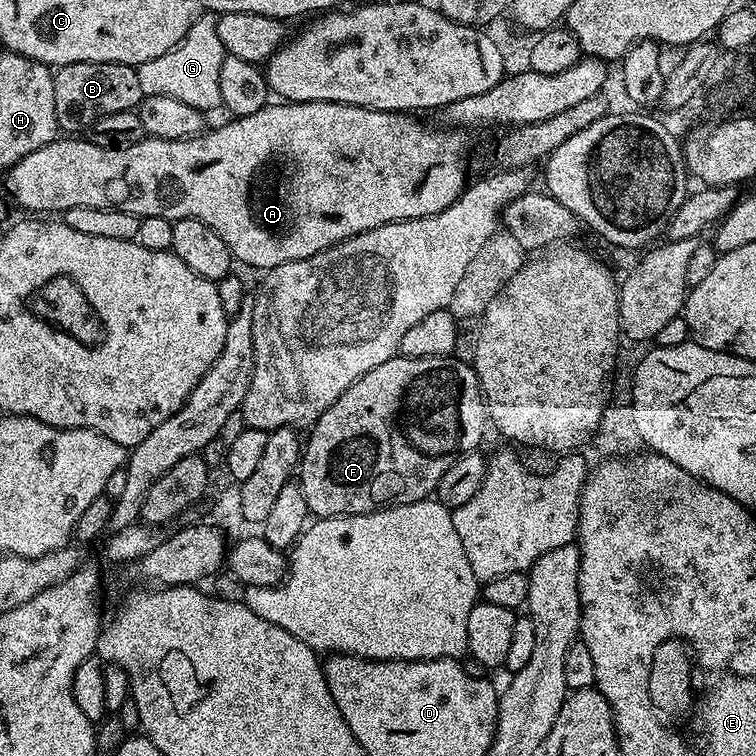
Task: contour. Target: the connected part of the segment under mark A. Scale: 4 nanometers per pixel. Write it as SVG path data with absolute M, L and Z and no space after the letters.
M269 102L265 108L258 110L258 114L238 116L229 119L229 124L221 128L209 127L199 136L191 136L185 140L163 140L162 138L145 138L134 142L134 146L102 146L93 143L91 139L84 138L57 138L46 146L34 150L34 154L26 154L15 166L8 170L7 195L11 203L25 208L28 214L63 214L74 206L94 206L95 208L113 208L128 212L131 216L153 216L166 218L173 222L194 218L201 220L222 242L226 242L233 257L252 268L267 270L285 264L298 258L310 258L346 238L356 236L359 232L374 230L378 226L386 226L403 220L422 218L430 214L438 214L446 210L457 198L464 193L466 179L464 180L464 155L468 152L468 140L463 131L444 130L439 132L436 128L427 128L422 121L416 120L415 115L406 112L383 112L362 106L349 104L335 104L334 102Z

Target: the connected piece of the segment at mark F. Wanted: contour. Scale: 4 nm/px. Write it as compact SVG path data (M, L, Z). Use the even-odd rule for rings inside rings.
M397 354L390 357L386 362L382 362L382 366L374 366L374 370L362 374L362 378L351 384L338 398L338 402L334 402L316 419L315 424L311 425L298 465L298 483L302 494L306 494L309 513L316 518L361 516L367 512L377 512L380 508L390 508L394 504L409 504L429 499L435 493L442 474L446 474L446 470L454 466L456 459L464 452L475 452L481 447L480 439L484 436L484 424L486 428L486 401L484 393L480 390L480 379L476 376L475 367L469 361L458 360L453 355L410 358Z

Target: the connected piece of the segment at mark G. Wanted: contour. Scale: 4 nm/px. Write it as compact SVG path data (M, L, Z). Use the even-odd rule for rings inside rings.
M205 14L190 26L186 38L178 42L162 58L154 58L150 62L136 68L138 82L142 82L145 96L166 94L170 98L178 98L178 102L186 102L186 106L194 106L201 110L221 107L218 73L222 68L226 53L222 46L222 38L218 38L216 16Z

